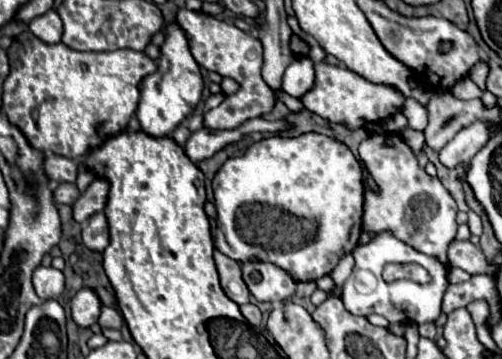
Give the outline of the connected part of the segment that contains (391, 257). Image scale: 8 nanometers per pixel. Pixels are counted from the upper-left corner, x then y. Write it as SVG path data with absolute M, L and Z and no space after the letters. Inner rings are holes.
M392 233L372 235L372 239L366 245L358 245L352 251L352 255L356 259L354 271L340 289L340 299L352 315L366 317L370 313L378 313L378 315L384 315L388 321L398 321L398 323L406 323L406 325L408 323L428 323L428 321L436 321L440 317L442 297L448 287L448 279L446 279L448 271L444 269L444 265L438 259L412 249L410 245L398 241ZM388 263L418 263L420 267L424 267L430 273L432 281L426 285L408 281L408 279L386 283L382 279L382 269Z

